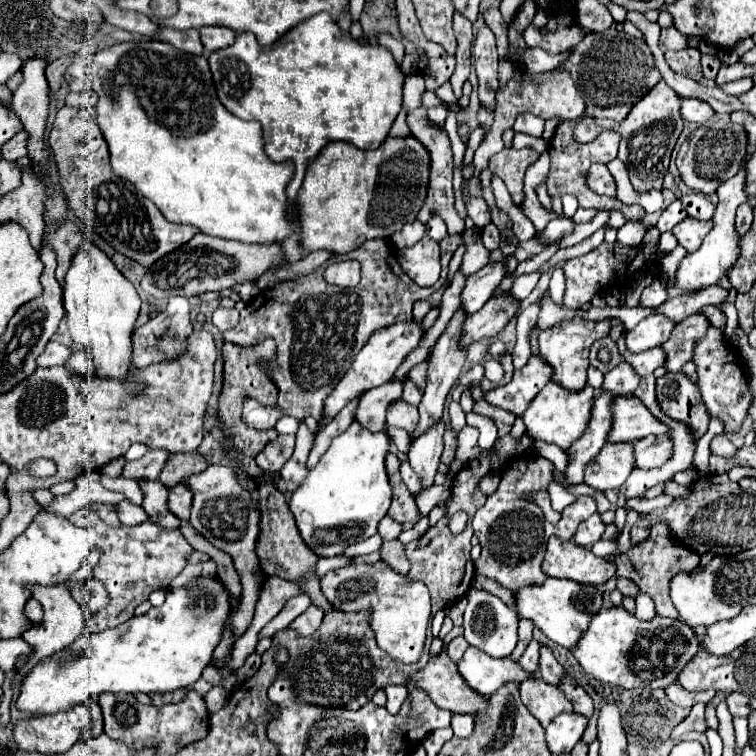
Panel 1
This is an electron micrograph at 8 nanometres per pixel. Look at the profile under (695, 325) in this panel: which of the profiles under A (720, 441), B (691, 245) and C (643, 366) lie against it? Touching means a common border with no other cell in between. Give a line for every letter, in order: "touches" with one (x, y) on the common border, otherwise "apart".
A: apart
B: apart
C: touches (665, 355)

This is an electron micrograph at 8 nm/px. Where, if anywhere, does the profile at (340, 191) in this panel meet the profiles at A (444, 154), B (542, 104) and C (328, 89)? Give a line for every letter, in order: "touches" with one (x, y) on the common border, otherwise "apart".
A: touches (429, 169)
B: apart
C: touches (334, 141)

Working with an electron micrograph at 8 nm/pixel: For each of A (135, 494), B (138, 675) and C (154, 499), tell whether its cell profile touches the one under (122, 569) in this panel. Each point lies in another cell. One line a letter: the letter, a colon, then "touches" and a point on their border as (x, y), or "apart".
A: apart
B: touches (110, 627)
C: touches (162, 525)

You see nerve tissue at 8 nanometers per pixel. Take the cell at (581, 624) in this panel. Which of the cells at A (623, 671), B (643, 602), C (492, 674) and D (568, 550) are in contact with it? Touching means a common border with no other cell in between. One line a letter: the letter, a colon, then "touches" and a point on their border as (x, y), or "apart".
A: touches (586, 629)
B: apart
C: apart
D: touches (573, 581)

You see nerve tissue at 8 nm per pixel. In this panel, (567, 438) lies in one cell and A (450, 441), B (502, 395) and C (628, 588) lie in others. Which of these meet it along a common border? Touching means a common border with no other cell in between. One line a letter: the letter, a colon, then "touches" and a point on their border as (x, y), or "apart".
A: apart
B: touches (534, 397)
C: apart

